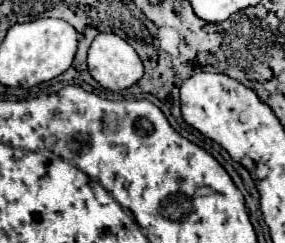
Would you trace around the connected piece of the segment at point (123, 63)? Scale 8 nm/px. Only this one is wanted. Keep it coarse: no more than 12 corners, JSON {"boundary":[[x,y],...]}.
{"boundary":[[99,34],[89,46],[91,76],[125,90],[143,76],[129,42]]}

